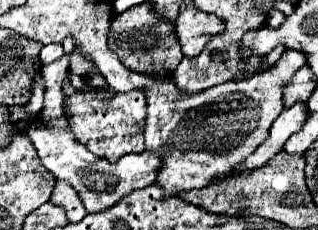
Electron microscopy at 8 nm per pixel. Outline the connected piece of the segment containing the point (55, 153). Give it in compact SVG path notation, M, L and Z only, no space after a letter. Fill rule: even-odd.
M68 53L62 59L42 67L44 109L42 109L42 113L38 117L46 125L28 125L26 135L32 139L42 165L56 179L64 179L64 181L72 183L72 187L78 191L78 195L80 195L80 199L82 199L88 213L98 213L98 211L104 211L104 209L110 209L112 205L116 205L116 201L126 197L130 191L144 189L144 187L152 185L152 183L156 183L158 169L160 169L162 161L160 161L160 157L156 153L142 151L142 153L124 155L116 163L110 163L110 161L104 161L100 157L94 157L94 153L90 153L84 145L80 145L72 137L72 131L68 129L68 123L64 121L62 81L64 81L66 71L68 71Z

